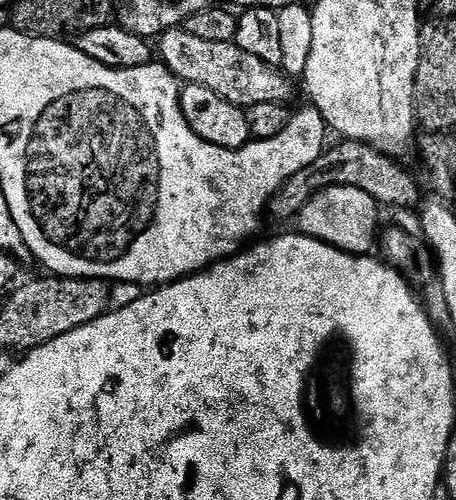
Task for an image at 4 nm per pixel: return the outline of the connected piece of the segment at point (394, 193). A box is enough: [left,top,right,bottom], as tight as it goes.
[267,140,418,222]

